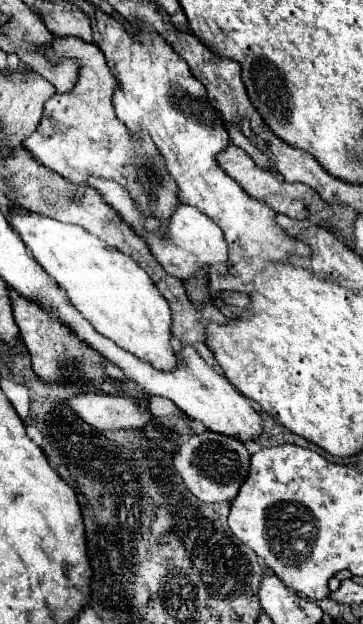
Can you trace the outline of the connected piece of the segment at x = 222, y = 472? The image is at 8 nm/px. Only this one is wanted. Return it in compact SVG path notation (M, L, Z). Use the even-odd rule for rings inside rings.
M206 430L200 436L190 436L178 446L174 468L180 472L188 490L202 502L232 502L250 472L250 452L240 440Z

